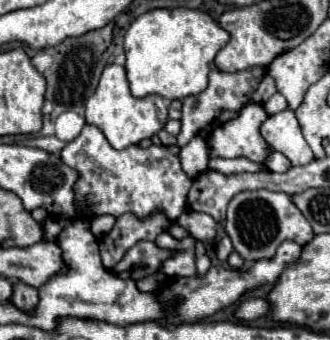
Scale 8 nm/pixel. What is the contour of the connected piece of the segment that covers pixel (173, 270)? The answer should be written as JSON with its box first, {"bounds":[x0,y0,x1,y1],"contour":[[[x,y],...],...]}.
{"bounds":[155,231,197,277],"contour":[[[167,231],[161,233],[155,243],[159,247],[171,249],[175,251],[175,255],[163,263],[161,271],[165,275],[177,275],[177,277],[195,277],[197,269],[195,269],[195,241],[193,239],[173,239]]]}

